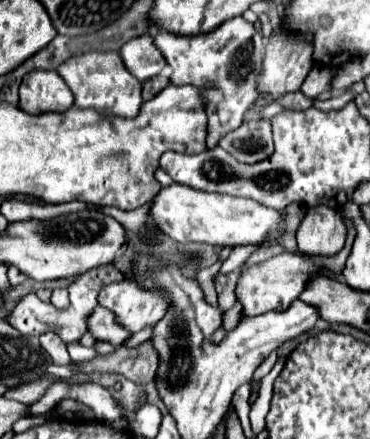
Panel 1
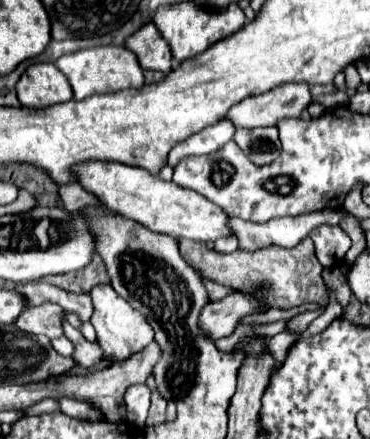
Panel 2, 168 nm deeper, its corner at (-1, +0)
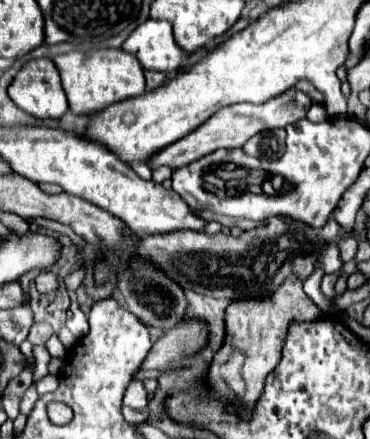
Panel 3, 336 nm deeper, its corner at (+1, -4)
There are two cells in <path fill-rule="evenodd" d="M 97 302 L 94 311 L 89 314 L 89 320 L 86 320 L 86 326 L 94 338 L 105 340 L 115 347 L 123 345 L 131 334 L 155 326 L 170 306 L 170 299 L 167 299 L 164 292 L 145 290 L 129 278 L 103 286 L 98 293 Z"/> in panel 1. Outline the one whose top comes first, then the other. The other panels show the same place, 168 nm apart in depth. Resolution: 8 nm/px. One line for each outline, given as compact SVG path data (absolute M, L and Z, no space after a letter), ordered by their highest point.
M129 278L103 286L98 293L97 302L99 306L110 310L117 324L121 324L131 334L155 326L166 315L170 306L170 299L167 299L164 292L145 290Z
M96 305L94 311L90 312L86 326L94 338L105 340L115 347L123 345L131 337L129 331L126 331L121 324L117 324L114 314L99 305Z

